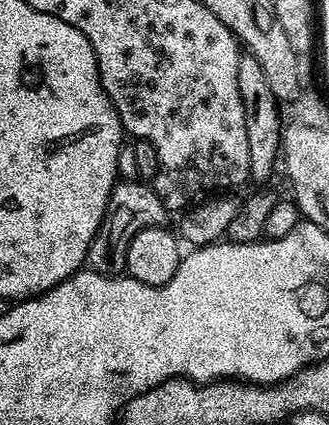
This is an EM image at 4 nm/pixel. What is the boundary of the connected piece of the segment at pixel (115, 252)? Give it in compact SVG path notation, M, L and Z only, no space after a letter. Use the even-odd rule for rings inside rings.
M144 181L117 182L110 193L102 225L98 225L98 233L88 250L87 266L100 275L123 276L126 271L126 249L130 241L134 241L142 229L165 226L169 222L167 219L170 219L170 212L158 197L155 186Z

